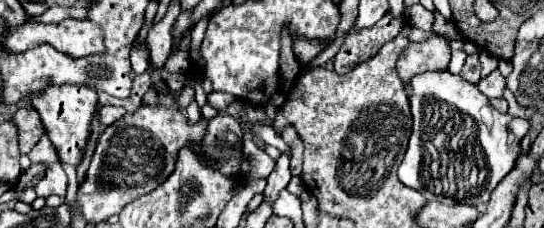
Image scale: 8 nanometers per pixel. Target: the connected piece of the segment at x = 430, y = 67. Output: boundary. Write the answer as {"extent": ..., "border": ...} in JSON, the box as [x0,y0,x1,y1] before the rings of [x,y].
{"extent":[396,35,450,83],"border":[[[432,35],[420,43],[410,43],[402,55],[398,57],[396,71],[402,83],[410,83],[410,79],[422,71],[444,71],[450,63],[450,43]]]}

